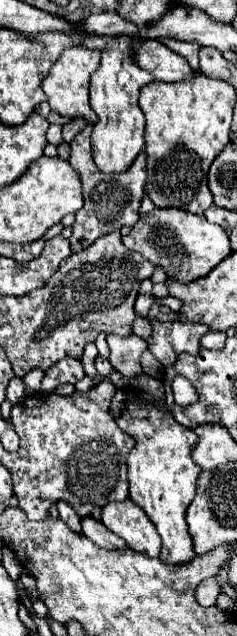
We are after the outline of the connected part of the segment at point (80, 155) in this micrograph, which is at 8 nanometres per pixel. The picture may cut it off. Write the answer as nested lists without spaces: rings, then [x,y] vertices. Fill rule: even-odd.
[[[86,125],[78,137],[70,143],[70,165],[74,171],[80,175],[82,181],[82,195],[84,195],[84,207],[74,213],[76,221],[72,225],[72,237],[70,237],[70,247],[74,253],[80,249],[86,249],[92,245],[98,237],[120,231],[124,225],[134,225],[138,221],[138,209],[140,201],[144,195],[144,183],[146,183],[146,155],[140,153],[134,163],[124,171],[124,173],[102,173],[90,155],[90,135],[92,135],[92,125]]]

